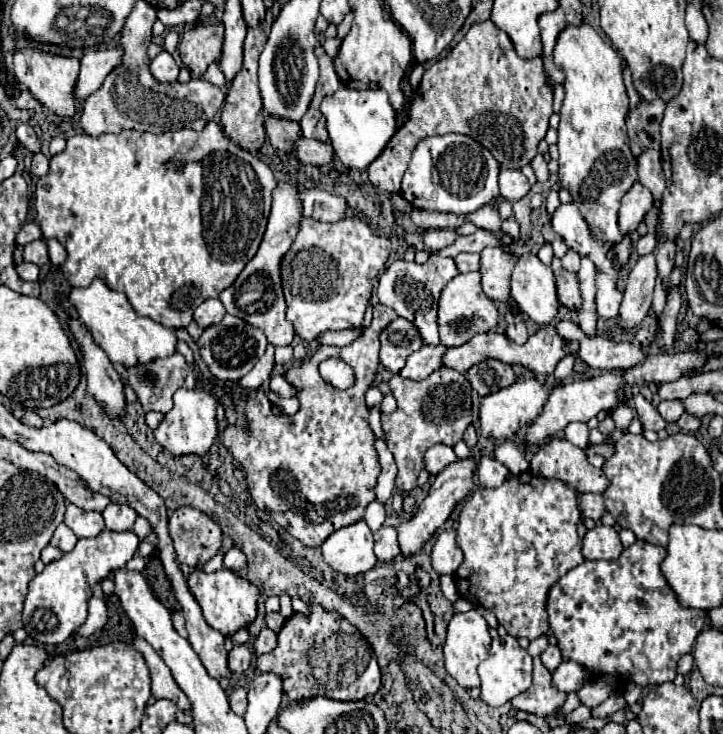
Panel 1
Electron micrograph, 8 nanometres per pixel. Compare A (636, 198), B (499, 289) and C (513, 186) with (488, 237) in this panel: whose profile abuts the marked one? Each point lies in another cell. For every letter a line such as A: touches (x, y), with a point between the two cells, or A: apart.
A: apart
B: touches (489, 246)
C: apart

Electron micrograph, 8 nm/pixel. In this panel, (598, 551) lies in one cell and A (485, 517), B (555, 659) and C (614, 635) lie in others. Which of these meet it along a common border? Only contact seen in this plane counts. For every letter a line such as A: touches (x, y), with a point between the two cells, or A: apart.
A: touches (581, 550)
B: apart
C: touches (606, 559)

